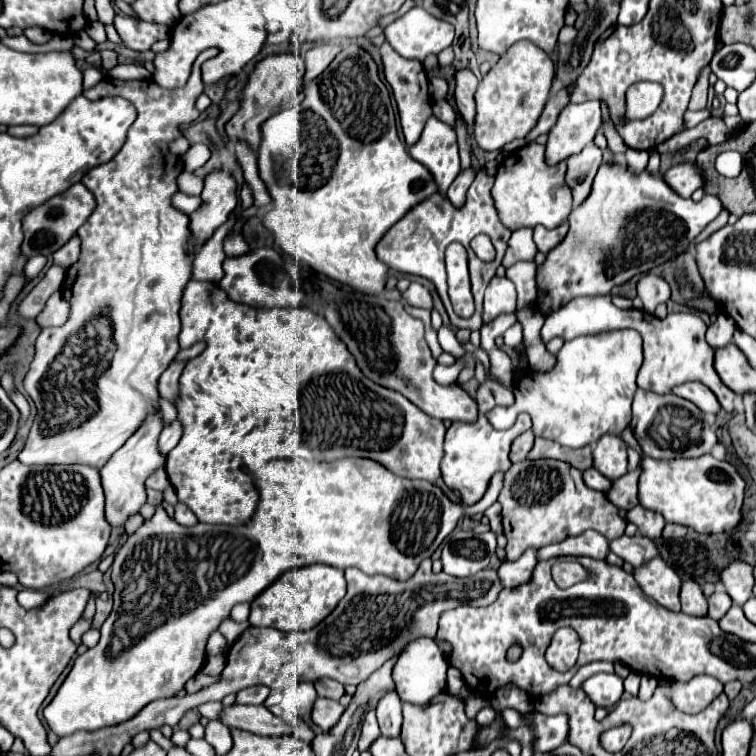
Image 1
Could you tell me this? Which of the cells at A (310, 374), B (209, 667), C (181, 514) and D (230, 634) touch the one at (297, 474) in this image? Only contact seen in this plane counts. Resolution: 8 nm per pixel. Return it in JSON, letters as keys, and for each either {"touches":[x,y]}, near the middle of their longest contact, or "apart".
{"A":{"touches":[315,461]},"B":{"touches":[204,662]},"C":{"touches":[183,524]},"D":{"touches":[221,622]}}

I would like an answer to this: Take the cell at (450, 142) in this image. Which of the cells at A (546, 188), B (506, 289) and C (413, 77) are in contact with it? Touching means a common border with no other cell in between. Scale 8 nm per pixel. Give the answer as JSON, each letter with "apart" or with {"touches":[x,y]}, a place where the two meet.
{"A":"apart","B":"apart","C":{"touches":[421,132]}}

